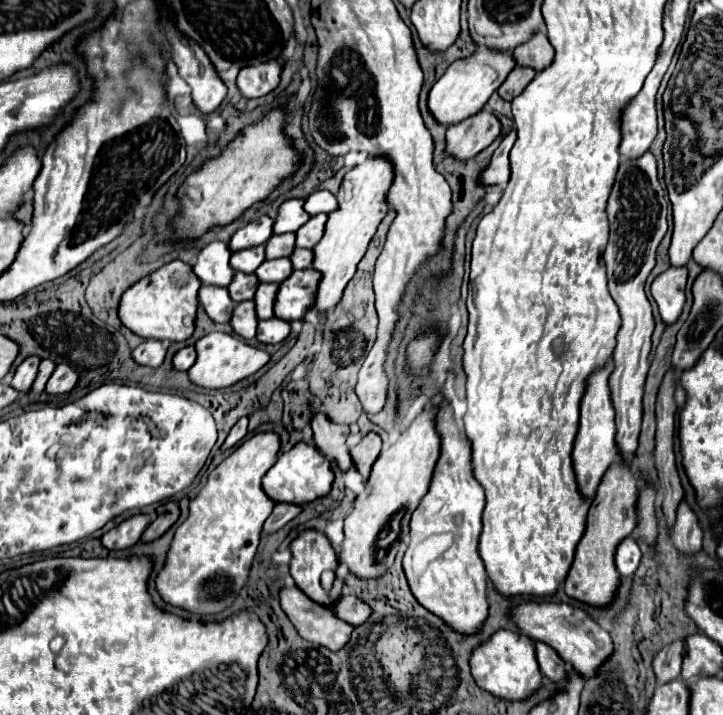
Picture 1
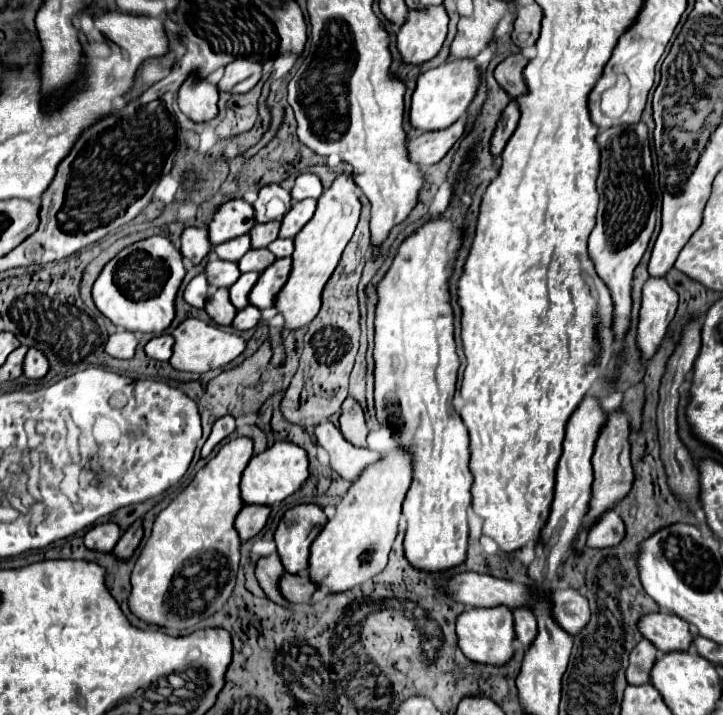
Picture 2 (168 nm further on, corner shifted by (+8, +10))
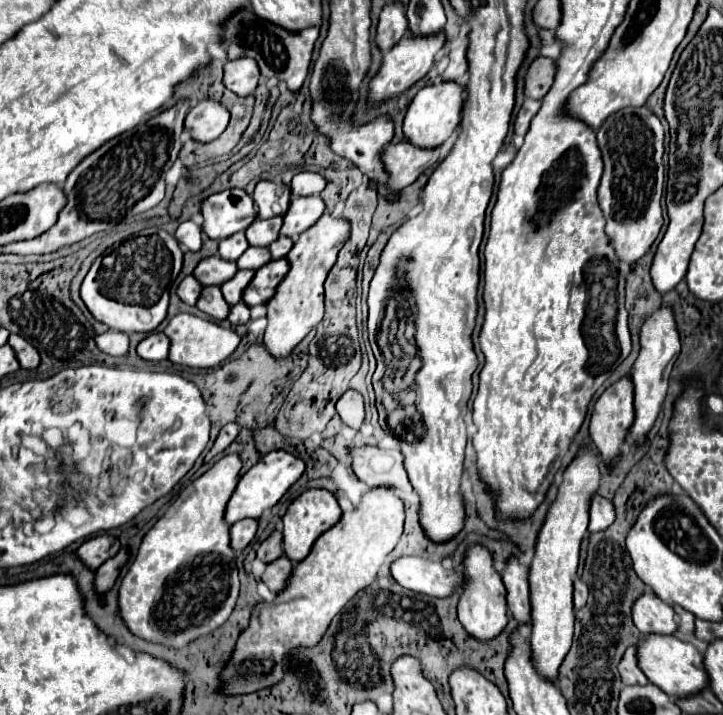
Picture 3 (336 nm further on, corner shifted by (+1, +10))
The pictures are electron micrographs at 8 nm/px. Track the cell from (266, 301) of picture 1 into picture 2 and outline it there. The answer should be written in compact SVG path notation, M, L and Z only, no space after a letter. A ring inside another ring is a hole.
M246 272L246 274L242 274L242 276L228 288L228 292L230 292L230 302L232 302L236 308L246 308L246 306L248 306L248 292L250 292L252 286L256 284L258 276L260 276L260 274L256 274L256 272Z

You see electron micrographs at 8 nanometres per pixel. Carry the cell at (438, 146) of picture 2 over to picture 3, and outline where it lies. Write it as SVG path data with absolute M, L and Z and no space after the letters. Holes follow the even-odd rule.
M403 140L403 142L399 142L399 144L389 144L387 150L383 152L383 164L385 164L385 168L387 168L389 176L391 176L391 188L403 190L405 186L413 184L429 166L437 164L439 158L441 158L441 146L425 150L425 148L413 146L413 144L407 142L407 140Z

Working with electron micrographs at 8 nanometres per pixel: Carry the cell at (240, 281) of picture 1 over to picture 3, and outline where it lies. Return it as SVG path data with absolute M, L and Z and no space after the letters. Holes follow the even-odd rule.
M209 256L205 258L201 264L197 264L193 276L203 284L203 286L213 286L217 282L227 282L231 280L231 276L235 276L237 272L237 264L235 262L227 262L221 256Z

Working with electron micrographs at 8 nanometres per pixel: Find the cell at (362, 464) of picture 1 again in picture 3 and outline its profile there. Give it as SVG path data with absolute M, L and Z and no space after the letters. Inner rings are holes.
M347 390L337 404L337 412L341 420L351 426L353 430L359 430L363 420L365 420L365 410L363 410L363 396L355 390Z

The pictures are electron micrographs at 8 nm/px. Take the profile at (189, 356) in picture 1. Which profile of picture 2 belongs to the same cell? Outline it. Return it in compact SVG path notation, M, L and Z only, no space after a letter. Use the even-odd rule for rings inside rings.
M170 334L154 336L150 342L146 342L144 352L152 360L170 360L170 356L172 356L172 336Z

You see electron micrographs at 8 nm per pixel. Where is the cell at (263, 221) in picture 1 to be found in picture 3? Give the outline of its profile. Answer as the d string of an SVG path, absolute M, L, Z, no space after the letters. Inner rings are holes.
M239 188L205 198L201 212L205 218L203 232L213 240L223 240L239 230L247 230L257 218L253 198Z

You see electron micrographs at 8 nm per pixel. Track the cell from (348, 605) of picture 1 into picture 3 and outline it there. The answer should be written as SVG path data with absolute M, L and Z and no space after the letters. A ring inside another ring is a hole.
M281 556L275 562L267 564L267 570L261 576L261 580L271 592L279 594L281 588L287 588L287 580L291 578L291 568L293 568L293 562L287 556Z

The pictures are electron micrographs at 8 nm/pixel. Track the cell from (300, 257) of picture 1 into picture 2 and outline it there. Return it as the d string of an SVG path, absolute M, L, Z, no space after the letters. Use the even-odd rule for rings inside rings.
M278 238L278 240L274 240L274 242L268 246L268 250L270 250L276 258L292 256L292 252L294 252L294 242L292 242L292 240L282 240L282 238Z

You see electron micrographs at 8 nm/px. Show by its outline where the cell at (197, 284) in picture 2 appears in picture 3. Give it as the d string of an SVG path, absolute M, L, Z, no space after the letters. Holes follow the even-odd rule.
M187 276L187 278L179 284L177 294L179 294L179 298L181 298L185 304L195 306L197 300L199 300L199 292L201 292L201 290L203 290L203 286L199 284L199 280L195 280L195 276Z

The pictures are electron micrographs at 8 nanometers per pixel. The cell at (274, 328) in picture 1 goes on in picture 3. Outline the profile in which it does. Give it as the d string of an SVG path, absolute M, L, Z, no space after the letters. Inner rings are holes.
M239 302L239 304L231 306L231 314L229 314L227 320L229 320L231 324L239 326L239 324L247 324L249 318L251 318L251 310L249 310L249 306L247 306L245 302Z

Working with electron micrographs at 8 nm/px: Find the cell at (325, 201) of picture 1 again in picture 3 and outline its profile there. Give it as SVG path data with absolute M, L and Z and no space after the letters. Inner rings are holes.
M301 172L291 182L293 196L313 196L325 188L325 178L315 172Z

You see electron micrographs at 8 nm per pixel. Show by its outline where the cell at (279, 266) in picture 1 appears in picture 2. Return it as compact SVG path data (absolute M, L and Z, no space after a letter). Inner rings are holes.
M266 248L264 250L248 250L240 262L238 262L238 268L240 272L262 272L264 268L268 268L272 262L276 260L276 256L272 256L272 252L268 252Z

